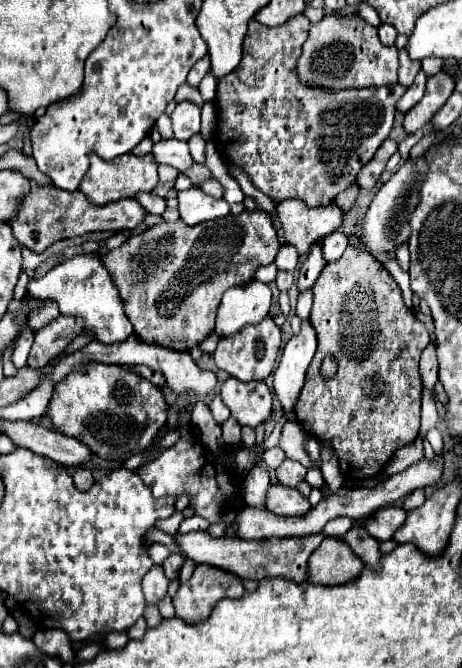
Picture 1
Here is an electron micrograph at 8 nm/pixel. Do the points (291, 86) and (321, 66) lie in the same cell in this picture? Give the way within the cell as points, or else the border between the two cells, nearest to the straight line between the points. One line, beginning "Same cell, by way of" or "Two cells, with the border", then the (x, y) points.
Two cells, with the border (311, 24), (308, 39), (302, 46), (301, 58), (298, 58), (296, 66), (296, 74), (302, 84), (320, 90), (340, 91), (381, 88), (397, 81)

